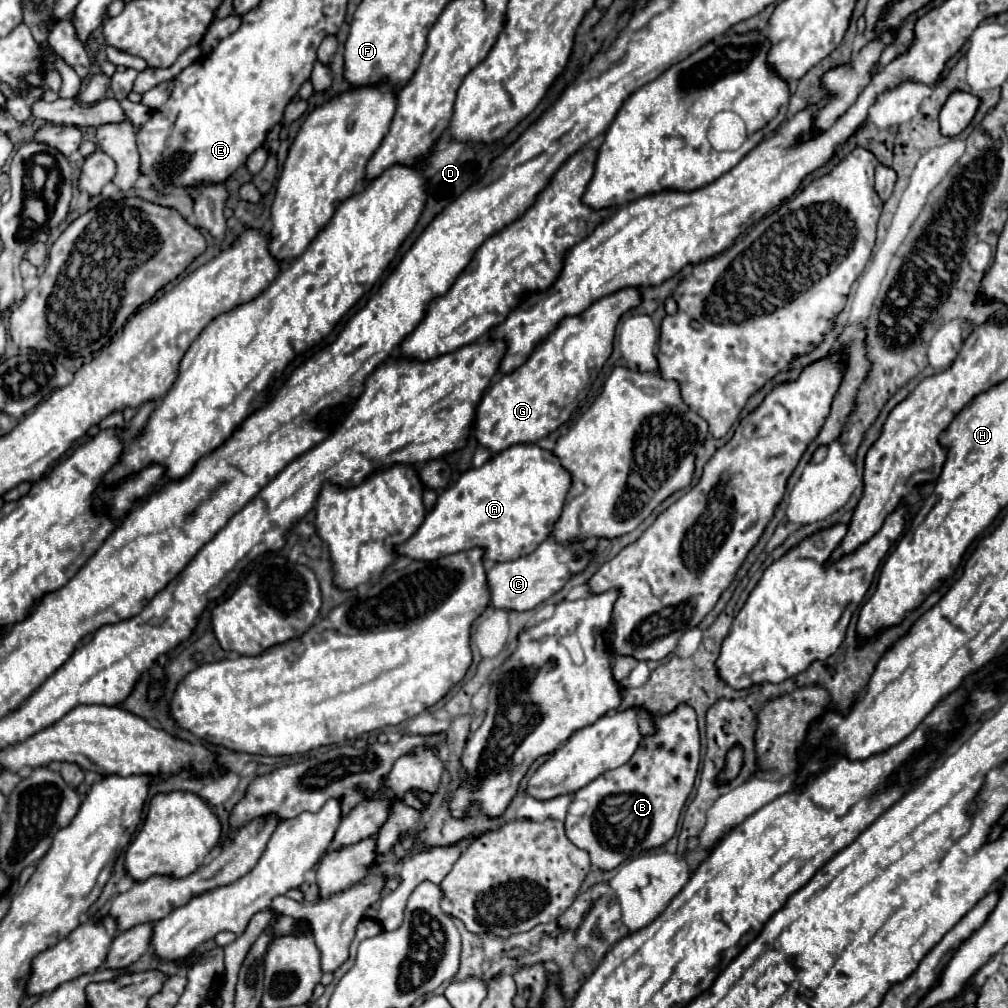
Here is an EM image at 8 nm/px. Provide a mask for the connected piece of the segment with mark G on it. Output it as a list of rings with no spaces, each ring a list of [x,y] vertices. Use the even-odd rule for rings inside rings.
[[[632,287],[602,297],[582,315],[566,317],[556,331],[532,351],[522,367],[498,377],[476,409],[474,437],[478,445],[496,455],[518,443],[536,443],[564,425],[608,361],[618,319],[638,303],[640,295]]]

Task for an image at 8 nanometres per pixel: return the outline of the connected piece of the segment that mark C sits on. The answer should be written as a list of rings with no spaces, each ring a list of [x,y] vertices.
[[[552,535],[538,545],[536,551],[532,551],[526,557],[494,563],[494,567],[488,571],[488,587],[492,593],[492,607],[510,609],[510,611],[528,611],[558,593],[570,577],[582,573],[594,559],[594,551],[584,545],[584,541],[568,541],[558,543]]]

